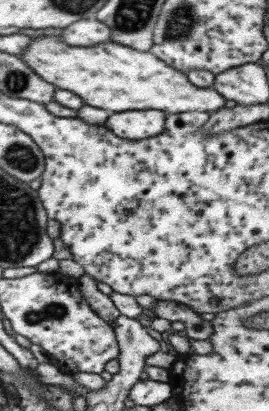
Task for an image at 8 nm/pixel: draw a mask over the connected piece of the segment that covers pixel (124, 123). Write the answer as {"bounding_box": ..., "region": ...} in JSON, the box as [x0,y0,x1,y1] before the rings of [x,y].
{"bounding_box":[102,109,164,141],"region":[[[157,109],[112,113],[102,125],[120,139],[136,141],[158,135],[164,129],[164,112]]]}

